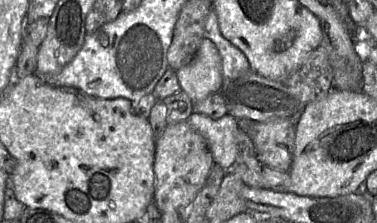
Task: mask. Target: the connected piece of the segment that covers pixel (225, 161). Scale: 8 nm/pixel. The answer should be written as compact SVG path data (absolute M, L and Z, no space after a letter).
M194 112L188 122L207 141L214 163L229 171L238 157L238 120L229 114L214 120Z

